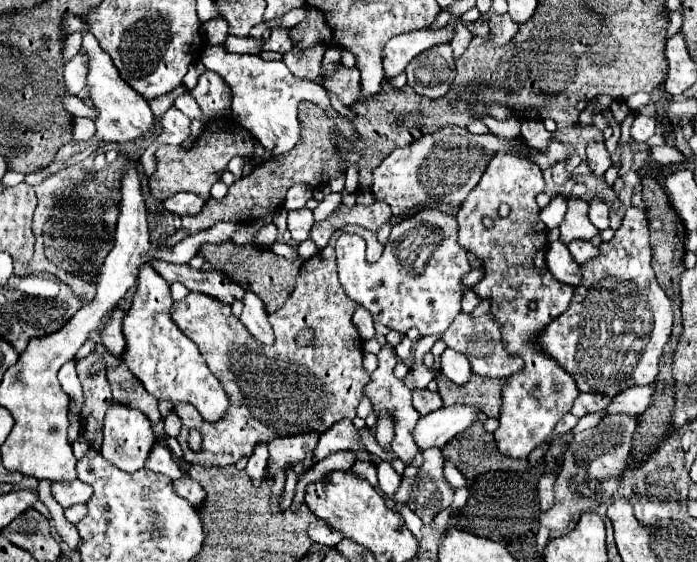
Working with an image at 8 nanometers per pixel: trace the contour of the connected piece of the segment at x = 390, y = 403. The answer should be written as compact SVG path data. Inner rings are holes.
M385 345L385 347L379 351L379 355L377 355L377 357L379 357L379 367L371 373L371 381L369 381L369 385L365 385L363 393L365 393L365 397L369 397L369 401L371 401L373 411L375 411L377 417L381 417L383 413L389 413L389 415L393 417L395 437L393 437L391 449L397 453L397 457L399 457L405 465L411 465L411 459L419 453L419 449L417 449L411 433L413 433L413 429L415 429L415 425L417 425L417 419L419 419L421 415L419 415L419 413L413 409L413 405L411 405L411 391L409 391L409 387L393 375L393 369L395 369L395 365L397 365L397 357L395 357L395 353L393 353L391 349L393 349L391 345Z

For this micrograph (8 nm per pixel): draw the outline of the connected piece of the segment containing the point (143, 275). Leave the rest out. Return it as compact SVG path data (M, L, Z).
M149 263L141 265L131 307L123 317L123 335L127 339L123 361L151 395L169 399L173 405L187 401L205 421L215 423L225 417L229 397L219 379L209 371L197 345L173 323L171 305L169 283Z

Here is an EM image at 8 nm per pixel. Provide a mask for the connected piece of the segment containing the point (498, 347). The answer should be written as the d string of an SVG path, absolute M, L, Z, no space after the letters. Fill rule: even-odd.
M459 313L453 321L453 325L443 333L441 337L443 341L447 341L447 347L453 351L463 353L469 363L471 363L471 371L479 377L489 377L489 379L499 379L499 377L509 377L513 373L517 373L523 365L521 357L513 357L509 353L505 353L503 345L501 345L501 327L497 327L497 323L493 321L491 313L473 319L467 313Z

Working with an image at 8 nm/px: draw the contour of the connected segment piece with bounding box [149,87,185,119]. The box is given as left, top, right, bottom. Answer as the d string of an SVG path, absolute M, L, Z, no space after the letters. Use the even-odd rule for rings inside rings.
M177 87L173 93L167 93L167 97L157 97L157 101L149 101L153 115L159 119L169 107L173 107L173 101L175 101L179 95L183 95L183 93L185 93L185 89L183 89L183 87Z

